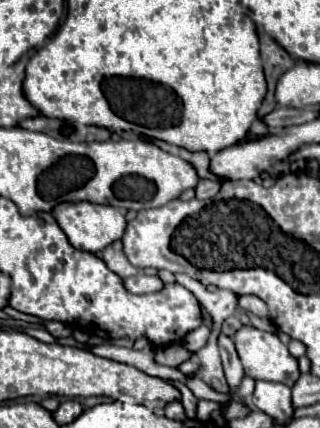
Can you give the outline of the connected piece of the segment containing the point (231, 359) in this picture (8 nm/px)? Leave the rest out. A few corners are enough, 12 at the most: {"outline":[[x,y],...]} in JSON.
{"outline":[[220,335],[218,347],[230,393],[236,393],[244,369],[232,339]]}

